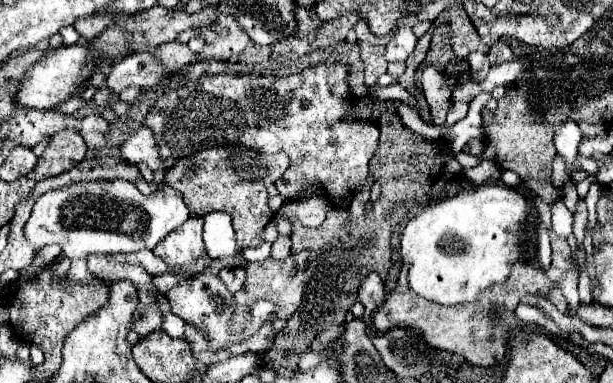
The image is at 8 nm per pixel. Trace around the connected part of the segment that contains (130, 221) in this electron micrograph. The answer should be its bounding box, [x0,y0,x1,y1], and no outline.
[24,180,190,282]

